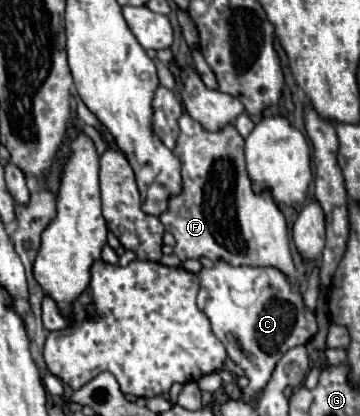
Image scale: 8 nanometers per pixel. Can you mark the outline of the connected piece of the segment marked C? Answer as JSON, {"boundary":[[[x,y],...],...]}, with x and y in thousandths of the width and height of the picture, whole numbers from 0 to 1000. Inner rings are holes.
{"boundary":[[[600,625],[594,639],[550,654],[556,702],[550,740],[583,764],[589,793],[628,832],[633,856],[678,889],[694,923],[678,933],[672,962],[694,962],[750,913],[767,870],[817,832],[850,827],[878,798],[883,774],[850,740],[844,712],[761,639],[644,639]]]}

